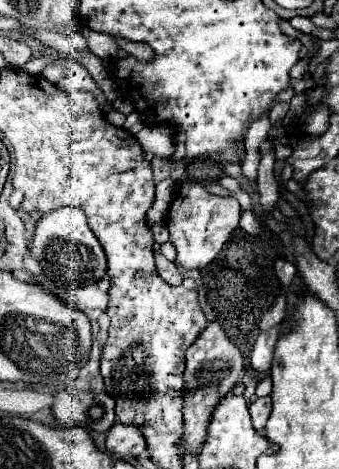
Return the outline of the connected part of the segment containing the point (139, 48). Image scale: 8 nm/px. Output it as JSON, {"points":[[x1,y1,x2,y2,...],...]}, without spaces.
{"points":[[114,37,114,41,120,49,134,55,138,61,148,61,148,59,154,57,154,51,148,43,136,43,136,41,128,41,128,39,122,39,122,37]]}

